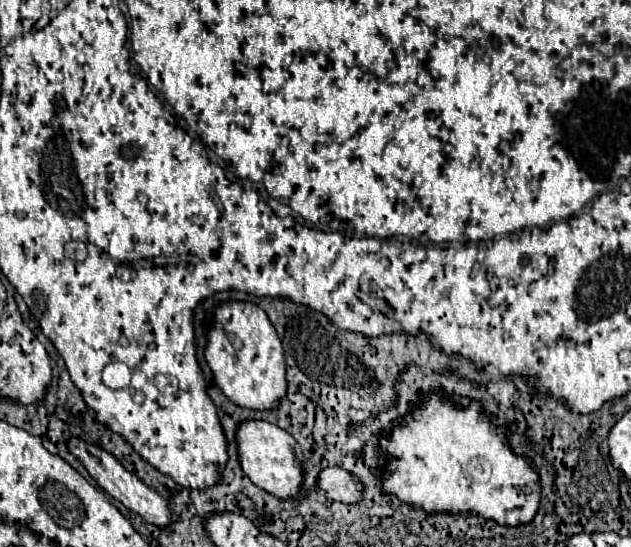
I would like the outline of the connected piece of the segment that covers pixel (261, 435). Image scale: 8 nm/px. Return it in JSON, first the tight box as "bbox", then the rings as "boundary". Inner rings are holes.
{"bbox":[236,421,302,499],"boundary":[[[242,421],[236,429],[236,443],[240,465],[254,485],[280,499],[302,493],[302,449],[290,433],[268,421]]]}

